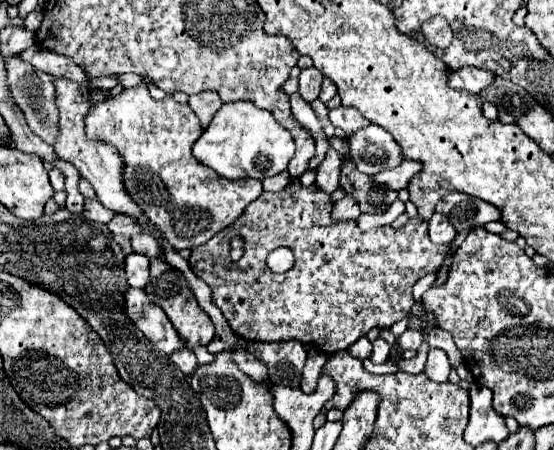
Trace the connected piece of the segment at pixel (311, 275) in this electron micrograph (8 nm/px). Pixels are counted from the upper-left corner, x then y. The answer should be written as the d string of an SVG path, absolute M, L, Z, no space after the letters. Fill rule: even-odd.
M295 181L295 183L291 183L287 189L283 189L283 191L279 191L279 193L267 193L267 191L263 191L261 197L259 197L257 201L253 201L253 203L241 213L241 217L239 217L233 225L229 225L227 229L223 229L221 233L217 233L217 237L211 237L205 245L193 249L193 253L191 253L191 257L189 257L191 269L193 269L193 273L195 273L199 279L203 279L203 281L211 287L211 291L213 291L213 303L221 309L221 313L225 315L225 319L227 319L227 323L231 325L231 329L235 331L235 335L239 335L239 337L245 339L245 341L285 341L285 339L299 339L299 341L303 341L303 343L315 345L315 347L321 349L323 353L331 355L331 353L337 353L337 351L347 349L349 345L353 345L359 337L367 335L369 329L373 329L373 327L387 329L387 327L391 327L393 323L397 323L399 319L403 319L403 317L409 315L409 311L411 311L411 307L413 307L413 293L411 293L411 291L413 291L413 285L415 285L421 277L425 277L427 273L437 273L437 271L439 271L439 267L443 265L443 259L445 259L449 247L447 247L447 245L435 245L435 243L431 243L431 239L429 239L429 235L427 235L427 221L421 221L419 217L417 217L417 219L409 219L409 223L407 223L405 227L401 227L401 229L393 229L391 225L383 225L383 227L377 227L377 231L361 231L361 229L355 225L355 221L333 221L333 219L331 219L331 207L333 207L333 201L329 201L329 195L327 195L327 193L319 191L315 185L311 185L311 187L301 187L301 185ZM237 235L241 235L241 237L245 239L245 245L249 245L249 257L253 257L253 261L257 261L259 257L265 259L265 257L267 257L273 249L277 249L277 247L289 247L289 249L293 251L293 255L295 255L295 267L293 267L291 271L283 273L283 275L273 273L269 267L239 267L239 261L235 263L235 261L231 261L231 257L229 257L229 243L231 243L231 239L237 237Z

